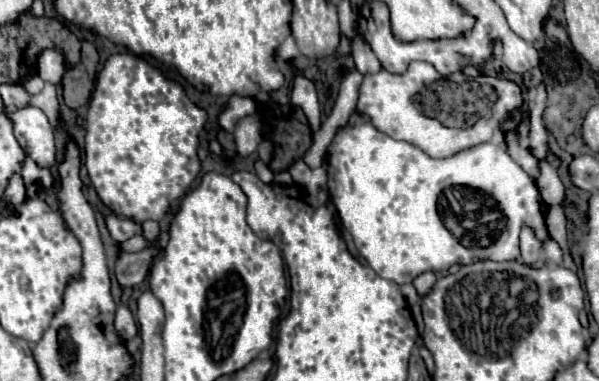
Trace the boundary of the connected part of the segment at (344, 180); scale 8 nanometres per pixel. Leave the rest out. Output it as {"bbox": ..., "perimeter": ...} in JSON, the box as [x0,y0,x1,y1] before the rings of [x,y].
{"bbox":[324,122,562,284],"perimeter":[[[370,122],[342,126],[328,146],[324,162],[331,202],[334,202],[344,228],[352,234],[358,252],[370,268],[378,276],[398,284],[412,282],[418,274],[428,270],[444,272],[458,262],[472,264],[484,260],[518,260],[520,250],[522,262],[528,266],[540,268],[546,264],[562,264],[562,250],[554,240],[550,240],[542,210],[544,200],[534,182],[538,176],[538,160],[528,148],[520,146],[516,132],[506,134],[506,146],[508,152],[492,142],[482,142],[450,158],[434,160],[420,148],[378,132]]]}

